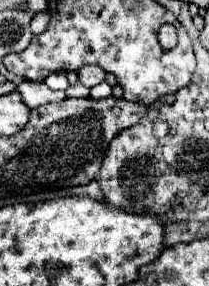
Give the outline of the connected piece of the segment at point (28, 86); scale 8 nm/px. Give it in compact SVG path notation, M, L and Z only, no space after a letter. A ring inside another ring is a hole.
M23 81L17 89L29 109L35 109L47 103L59 103L67 97L65 91L53 91L45 83L33 83L33 81Z

